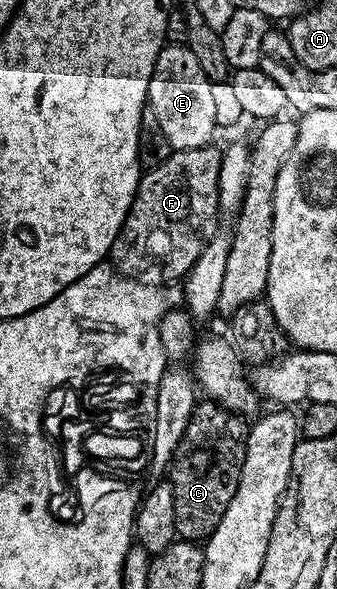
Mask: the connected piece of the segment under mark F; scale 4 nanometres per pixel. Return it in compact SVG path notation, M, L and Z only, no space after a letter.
M215 145L184 151L172 150L170 157L161 165L157 165L157 169L142 172L139 191L125 217L121 233L111 246L109 259L114 270L124 277L147 277L151 271L152 259L153 262L159 263L165 278L179 281L186 276L197 259L201 257L207 243L220 230L219 179L222 160L222 150L215 148Z

